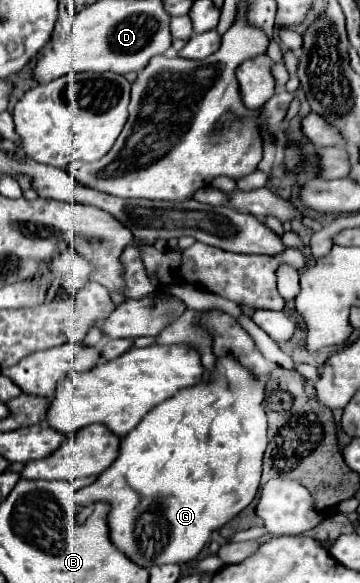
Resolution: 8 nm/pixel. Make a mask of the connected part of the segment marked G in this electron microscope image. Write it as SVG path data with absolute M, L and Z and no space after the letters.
M217 359L213 383L183 389L169 401L163 401L149 411L141 423L121 439L119 457L97 477L89 487L75 491L75 513L69 515L71 525L79 527L97 501L109 505L107 523L109 537L121 553L125 553L139 567L153 567L165 563L195 561L209 541L213 531L219 531L227 521L239 515L257 495L261 481L263 453L267 447L267 421L263 411L263 385L253 385L233 361Z

